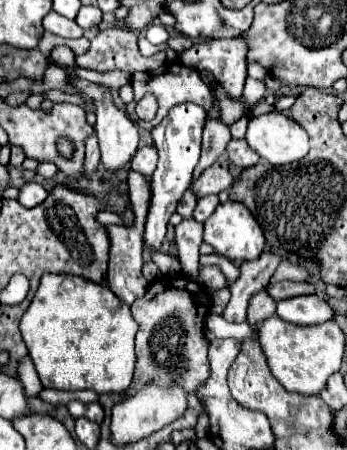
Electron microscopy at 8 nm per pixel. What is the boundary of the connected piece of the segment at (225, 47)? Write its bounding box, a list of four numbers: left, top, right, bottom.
[177,36,247,100]

